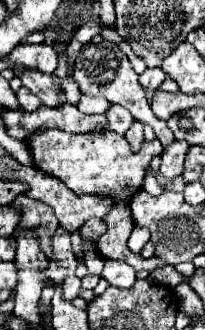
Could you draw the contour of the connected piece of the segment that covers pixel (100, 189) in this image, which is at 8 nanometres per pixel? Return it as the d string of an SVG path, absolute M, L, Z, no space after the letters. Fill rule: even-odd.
M41 129L41 131L27 135L25 141L29 145L33 165L39 171L59 179L75 195L99 195L99 197L109 197L113 201L111 211L105 215L107 231L95 241L95 247L103 259L123 261L131 265L135 271L146 270L152 273L158 268L163 268L163 261L159 258L153 256L145 259L141 255L131 253L127 247L127 239L133 231L133 217L131 217L129 203L133 195L141 189L151 159L163 151L157 139L143 141L137 153L131 151L123 135L117 135L111 129L99 129L99 131L81 133L81 135L73 135L61 129Z

